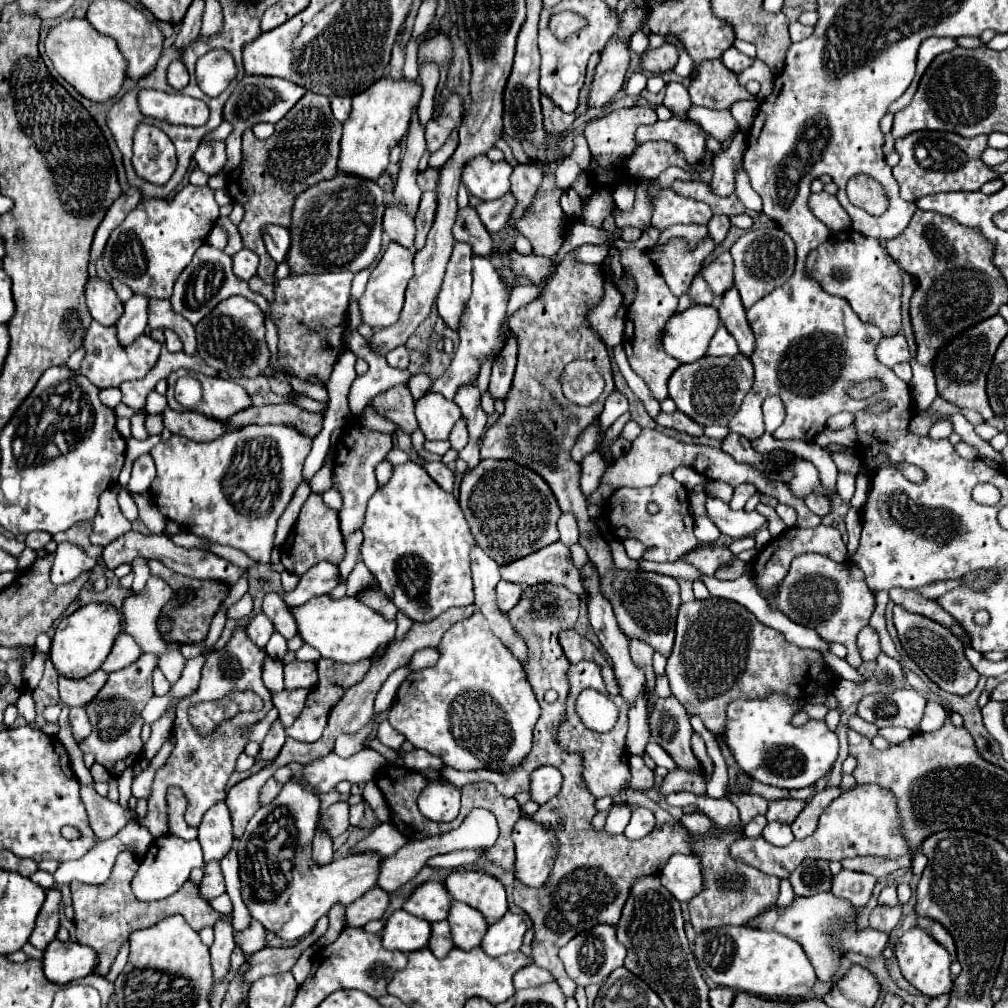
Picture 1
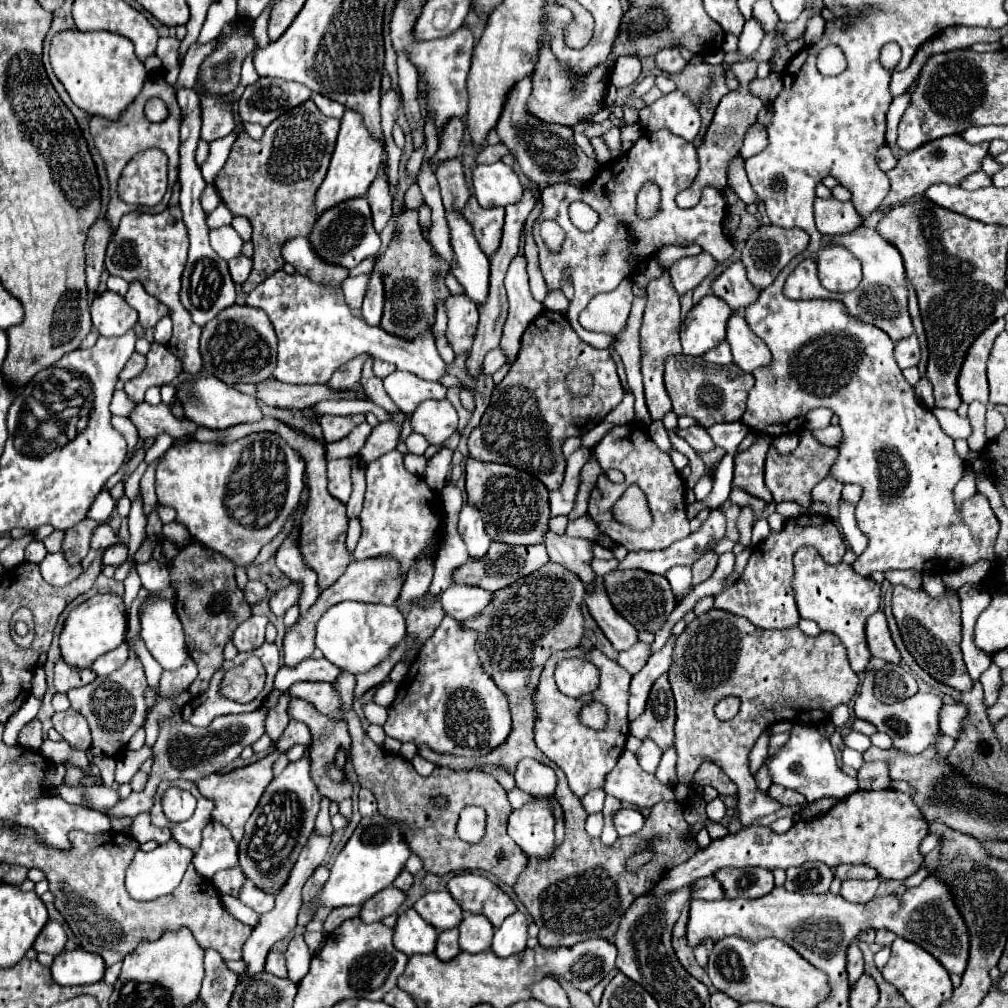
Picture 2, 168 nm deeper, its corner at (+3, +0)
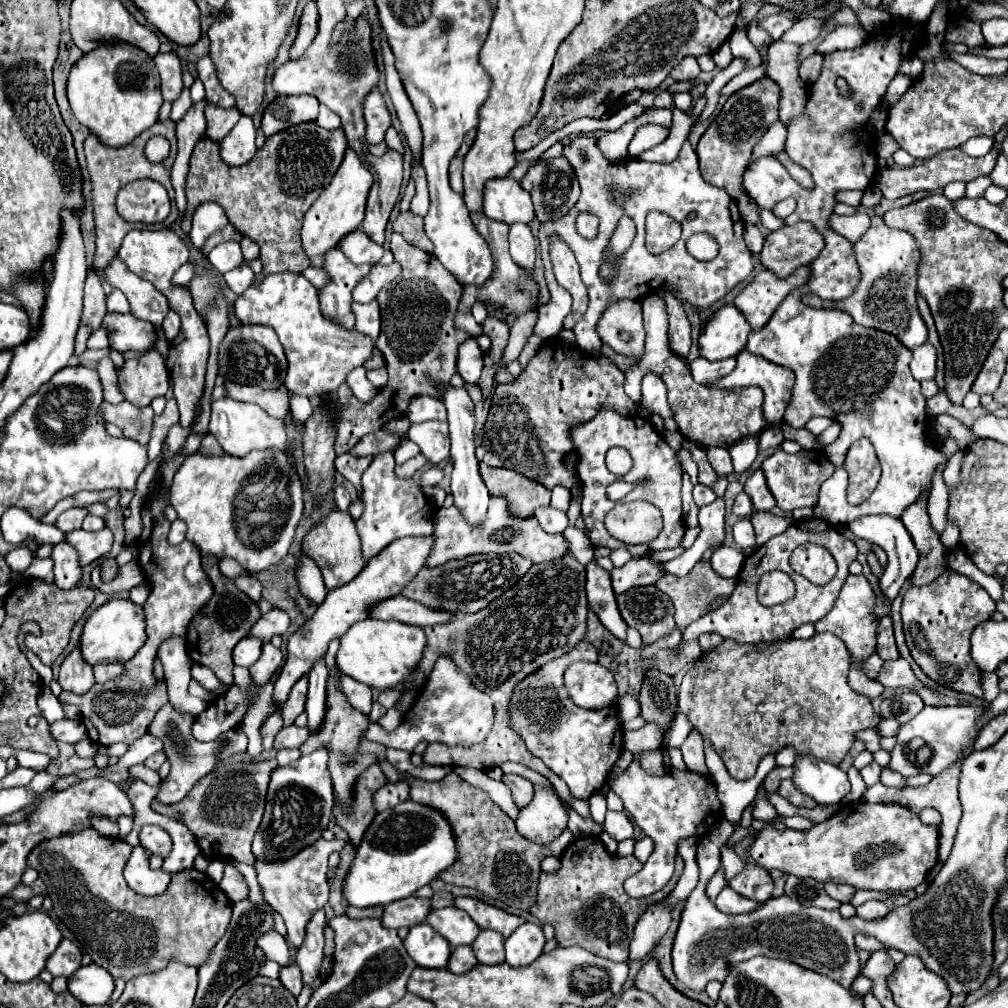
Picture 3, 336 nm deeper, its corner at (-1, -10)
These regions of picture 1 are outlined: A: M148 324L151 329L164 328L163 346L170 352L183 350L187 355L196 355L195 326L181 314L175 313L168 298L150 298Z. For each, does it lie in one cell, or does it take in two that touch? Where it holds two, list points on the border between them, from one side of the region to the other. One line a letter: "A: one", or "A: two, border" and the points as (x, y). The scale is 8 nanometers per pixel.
A: two, border (164, 330), (172, 330), (180, 338), (183, 349)

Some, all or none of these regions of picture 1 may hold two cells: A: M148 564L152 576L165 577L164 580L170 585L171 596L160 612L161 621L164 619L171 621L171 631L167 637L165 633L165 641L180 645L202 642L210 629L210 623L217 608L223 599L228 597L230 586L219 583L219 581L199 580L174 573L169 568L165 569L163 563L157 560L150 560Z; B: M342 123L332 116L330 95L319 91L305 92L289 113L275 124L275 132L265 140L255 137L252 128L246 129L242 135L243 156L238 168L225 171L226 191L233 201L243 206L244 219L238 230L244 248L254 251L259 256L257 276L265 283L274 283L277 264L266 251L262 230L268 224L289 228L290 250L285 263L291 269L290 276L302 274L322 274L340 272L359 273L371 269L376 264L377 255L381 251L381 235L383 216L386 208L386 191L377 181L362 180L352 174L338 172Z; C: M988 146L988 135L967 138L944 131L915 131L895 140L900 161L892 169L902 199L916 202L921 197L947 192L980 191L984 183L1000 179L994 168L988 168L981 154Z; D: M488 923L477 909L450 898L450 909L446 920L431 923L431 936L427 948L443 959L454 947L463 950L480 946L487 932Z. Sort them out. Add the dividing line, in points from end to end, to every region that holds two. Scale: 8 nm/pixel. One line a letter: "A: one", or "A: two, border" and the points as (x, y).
A: one
B: two, border (338, 172), (334, 177), (323, 179), (305, 188), (294, 198), (289, 213), (289, 227)
C: one
D: two, border (445, 920), (448, 922), (450, 939), (454, 945)

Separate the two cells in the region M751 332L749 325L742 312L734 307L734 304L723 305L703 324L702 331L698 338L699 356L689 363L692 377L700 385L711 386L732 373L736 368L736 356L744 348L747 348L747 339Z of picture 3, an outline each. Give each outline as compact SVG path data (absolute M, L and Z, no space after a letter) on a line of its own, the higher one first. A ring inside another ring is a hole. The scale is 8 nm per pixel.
M734 304L723 305L703 324L698 338L699 356L707 361L719 361L737 356L747 348L751 332L742 312Z
M698 356L689 363L689 367L696 383L711 386L715 381L719 381L732 373L732 370L736 368L736 363L736 356L719 359L719 361L707 361L704 357Z

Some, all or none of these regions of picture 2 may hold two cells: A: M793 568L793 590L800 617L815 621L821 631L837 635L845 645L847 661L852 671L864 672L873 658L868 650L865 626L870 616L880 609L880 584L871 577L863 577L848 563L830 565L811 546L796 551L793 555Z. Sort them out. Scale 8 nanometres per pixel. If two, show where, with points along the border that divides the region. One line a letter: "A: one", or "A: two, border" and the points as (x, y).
A: one

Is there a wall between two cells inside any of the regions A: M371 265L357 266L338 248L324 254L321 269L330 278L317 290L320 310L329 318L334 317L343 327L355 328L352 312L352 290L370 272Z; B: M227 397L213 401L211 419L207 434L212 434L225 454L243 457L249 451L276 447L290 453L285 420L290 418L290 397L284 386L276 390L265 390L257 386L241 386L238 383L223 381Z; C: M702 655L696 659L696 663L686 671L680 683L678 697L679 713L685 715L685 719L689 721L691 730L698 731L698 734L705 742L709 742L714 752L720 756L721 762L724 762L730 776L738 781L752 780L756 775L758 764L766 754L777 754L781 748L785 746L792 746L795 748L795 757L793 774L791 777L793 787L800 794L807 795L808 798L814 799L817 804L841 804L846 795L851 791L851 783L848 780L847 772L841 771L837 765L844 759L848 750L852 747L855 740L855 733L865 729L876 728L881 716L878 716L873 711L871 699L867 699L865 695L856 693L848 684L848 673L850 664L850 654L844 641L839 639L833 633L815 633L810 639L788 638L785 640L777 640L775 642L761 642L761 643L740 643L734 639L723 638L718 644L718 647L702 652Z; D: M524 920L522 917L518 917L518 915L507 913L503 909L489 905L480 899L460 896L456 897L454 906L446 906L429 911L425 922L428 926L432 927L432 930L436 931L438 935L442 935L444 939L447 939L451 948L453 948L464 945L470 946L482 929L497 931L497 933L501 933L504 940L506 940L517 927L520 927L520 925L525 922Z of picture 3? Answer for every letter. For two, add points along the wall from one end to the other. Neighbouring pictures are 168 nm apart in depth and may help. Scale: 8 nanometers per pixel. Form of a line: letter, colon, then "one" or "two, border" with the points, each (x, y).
A: one
B: two, border (227, 397), (260, 406), (271, 416), (284, 420)
C: two, border (797, 754), (813, 754), (836, 765)
D: two, border (454, 906), (463, 910), (481, 929)

